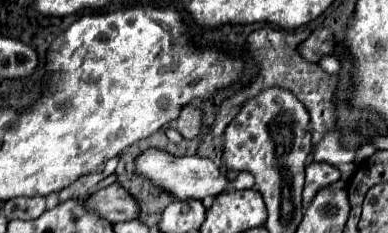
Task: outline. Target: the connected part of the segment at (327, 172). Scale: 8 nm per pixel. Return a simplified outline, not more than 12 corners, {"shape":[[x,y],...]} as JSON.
{"shape":[[327,163],[305,167],[303,205],[335,183],[339,171]]}

